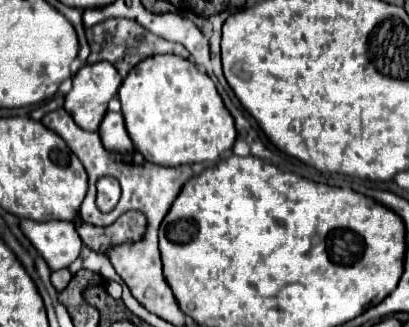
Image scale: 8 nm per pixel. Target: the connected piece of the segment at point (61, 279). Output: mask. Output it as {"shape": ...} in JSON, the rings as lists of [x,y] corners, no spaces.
{"shape":[[[56,270],[56,272],[52,272],[52,276],[50,276],[52,286],[56,288],[56,292],[62,292],[62,290],[66,288],[66,284],[70,282],[70,278],[72,278],[72,274],[70,274],[68,270]]]}

